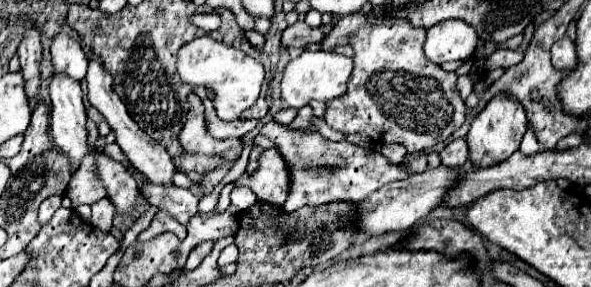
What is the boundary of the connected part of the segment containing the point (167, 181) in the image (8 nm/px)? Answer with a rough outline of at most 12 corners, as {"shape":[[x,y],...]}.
{"shape":[[89,61],[89,101],[115,143],[151,183],[179,171],[165,147],[129,117],[111,75]]}

